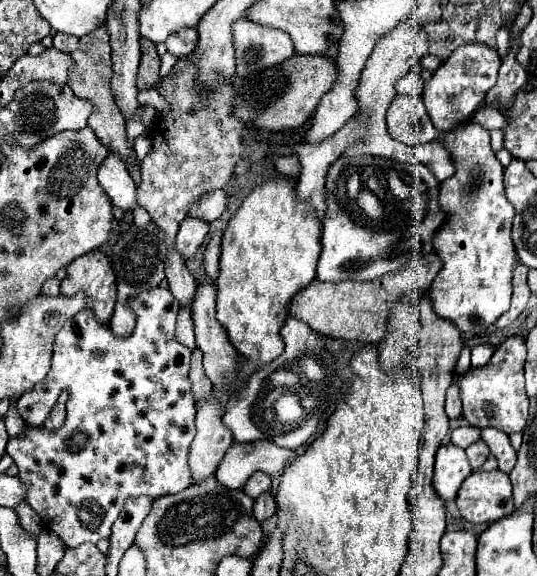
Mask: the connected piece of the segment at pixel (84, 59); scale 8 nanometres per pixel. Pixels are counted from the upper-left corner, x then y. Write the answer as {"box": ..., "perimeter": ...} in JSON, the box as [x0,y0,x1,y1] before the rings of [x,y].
{"box":[69,26,133,166],"perimeter":[[[105,26],[95,28],[91,34],[87,34],[85,38],[81,38],[79,50],[71,52],[73,60],[77,66],[77,72],[73,70],[73,78],[69,78],[69,88],[75,92],[75,96],[91,100],[93,102],[93,114],[89,116],[89,128],[93,128],[93,132],[97,134],[97,138],[109,148],[113,150],[113,154],[119,154],[121,160],[125,162],[125,166],[133,164],[133,150],[131,144],[127,140],[125,134],[125,118],[121,114],[121,110],[115,104],[113,92],[111,92],[111,76],[113,76],[113,68],[111,68],[111,46],[109,46],[109,34],[105,30]]]}

